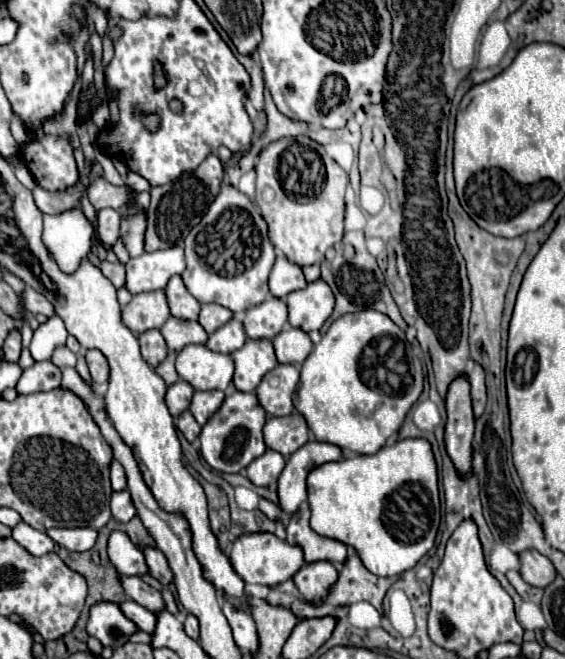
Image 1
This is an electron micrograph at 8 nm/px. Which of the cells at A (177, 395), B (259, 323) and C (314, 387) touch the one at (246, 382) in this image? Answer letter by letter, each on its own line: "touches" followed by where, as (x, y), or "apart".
A: apart
B: touches (260, 338)
C: apart

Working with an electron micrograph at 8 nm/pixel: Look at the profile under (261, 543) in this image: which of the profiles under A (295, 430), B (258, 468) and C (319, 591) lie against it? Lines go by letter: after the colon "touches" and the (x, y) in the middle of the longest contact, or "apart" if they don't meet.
A: apart
B: apart
C: touches (298, 570)

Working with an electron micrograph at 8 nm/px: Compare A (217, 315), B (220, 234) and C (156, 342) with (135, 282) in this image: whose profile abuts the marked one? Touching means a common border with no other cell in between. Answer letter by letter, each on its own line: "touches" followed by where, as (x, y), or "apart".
A: apart
B: touches (184, 258)
C: apart

